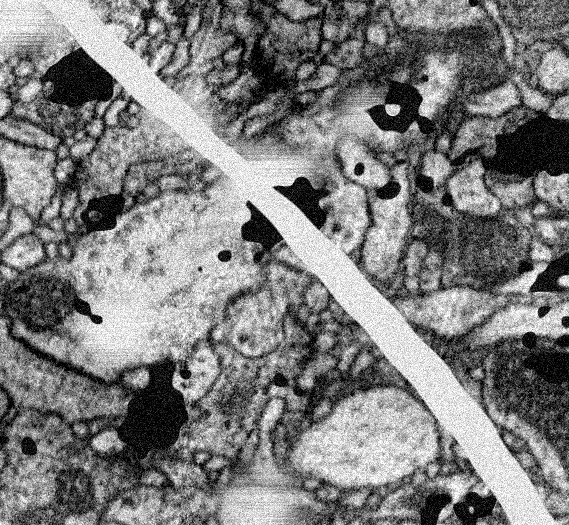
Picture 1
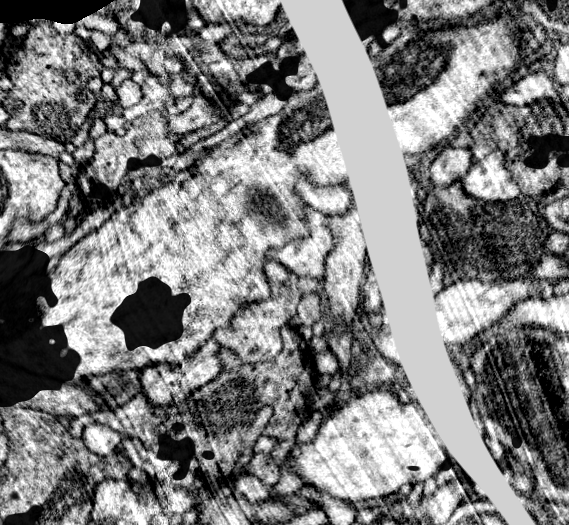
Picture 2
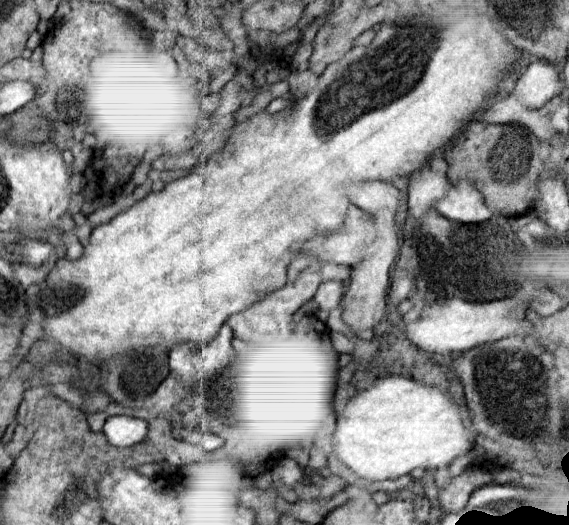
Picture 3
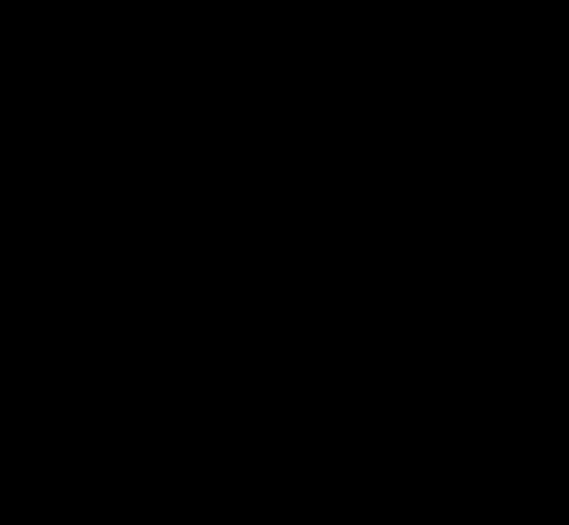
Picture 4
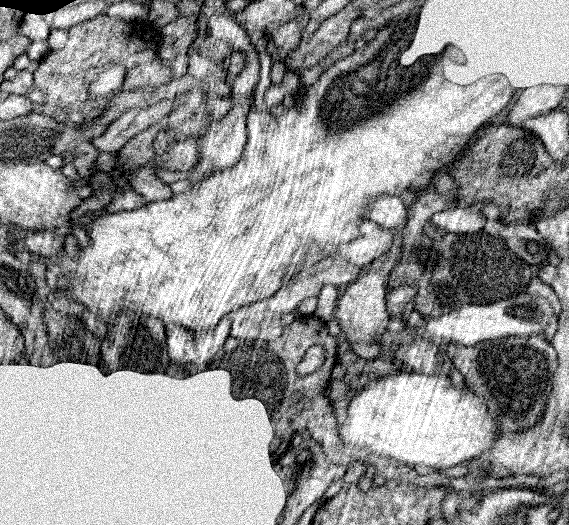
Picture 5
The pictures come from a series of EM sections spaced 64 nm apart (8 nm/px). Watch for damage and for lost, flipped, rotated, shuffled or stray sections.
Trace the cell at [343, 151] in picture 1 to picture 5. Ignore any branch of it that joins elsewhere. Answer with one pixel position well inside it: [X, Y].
[391, 213]

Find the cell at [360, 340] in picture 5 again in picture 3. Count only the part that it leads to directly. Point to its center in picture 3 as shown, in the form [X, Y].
[365, 303]

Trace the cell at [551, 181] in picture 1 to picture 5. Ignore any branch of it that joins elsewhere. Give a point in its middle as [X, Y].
[555, 228]

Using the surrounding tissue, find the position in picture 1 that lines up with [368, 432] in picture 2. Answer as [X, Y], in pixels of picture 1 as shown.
[374, 422]

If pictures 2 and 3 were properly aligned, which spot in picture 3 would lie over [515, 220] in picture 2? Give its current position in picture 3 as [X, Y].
[491, 242]

